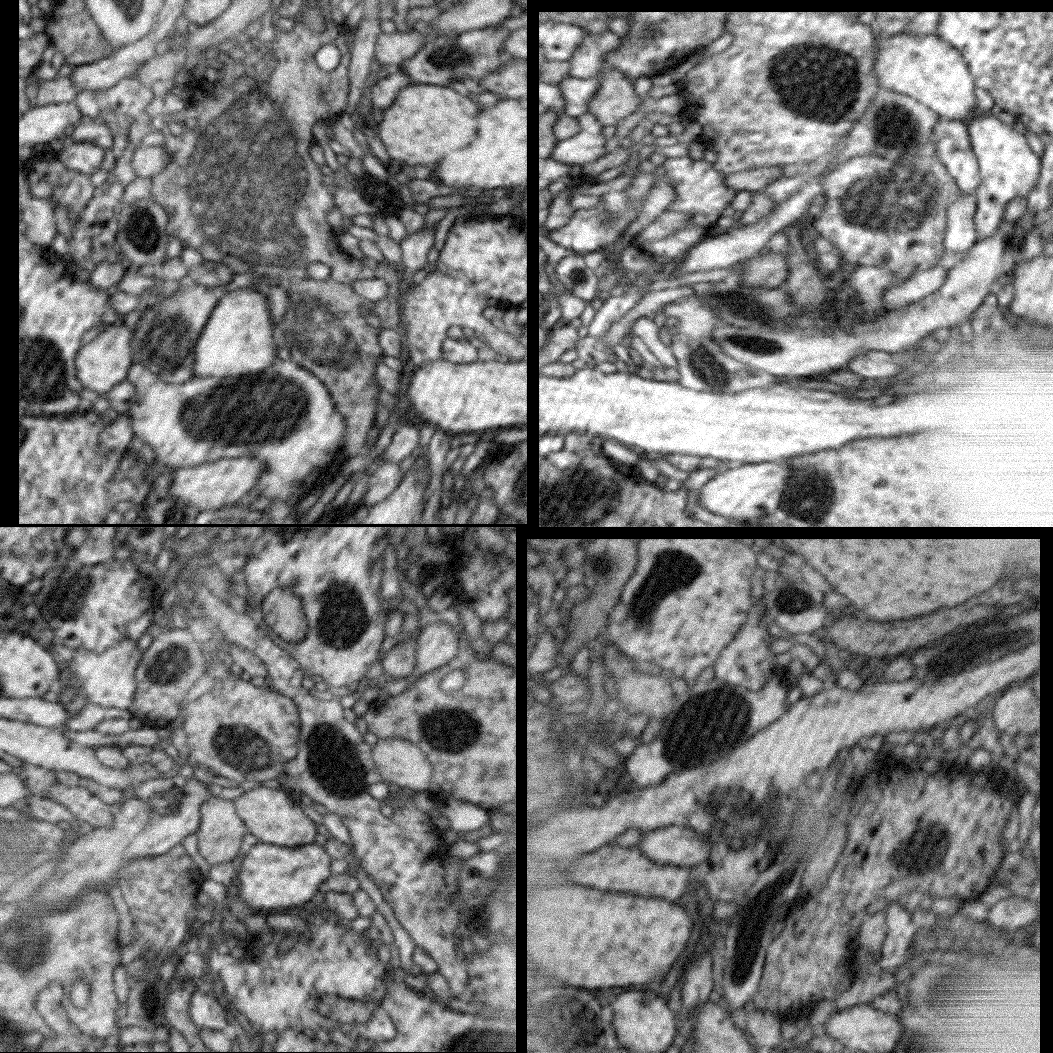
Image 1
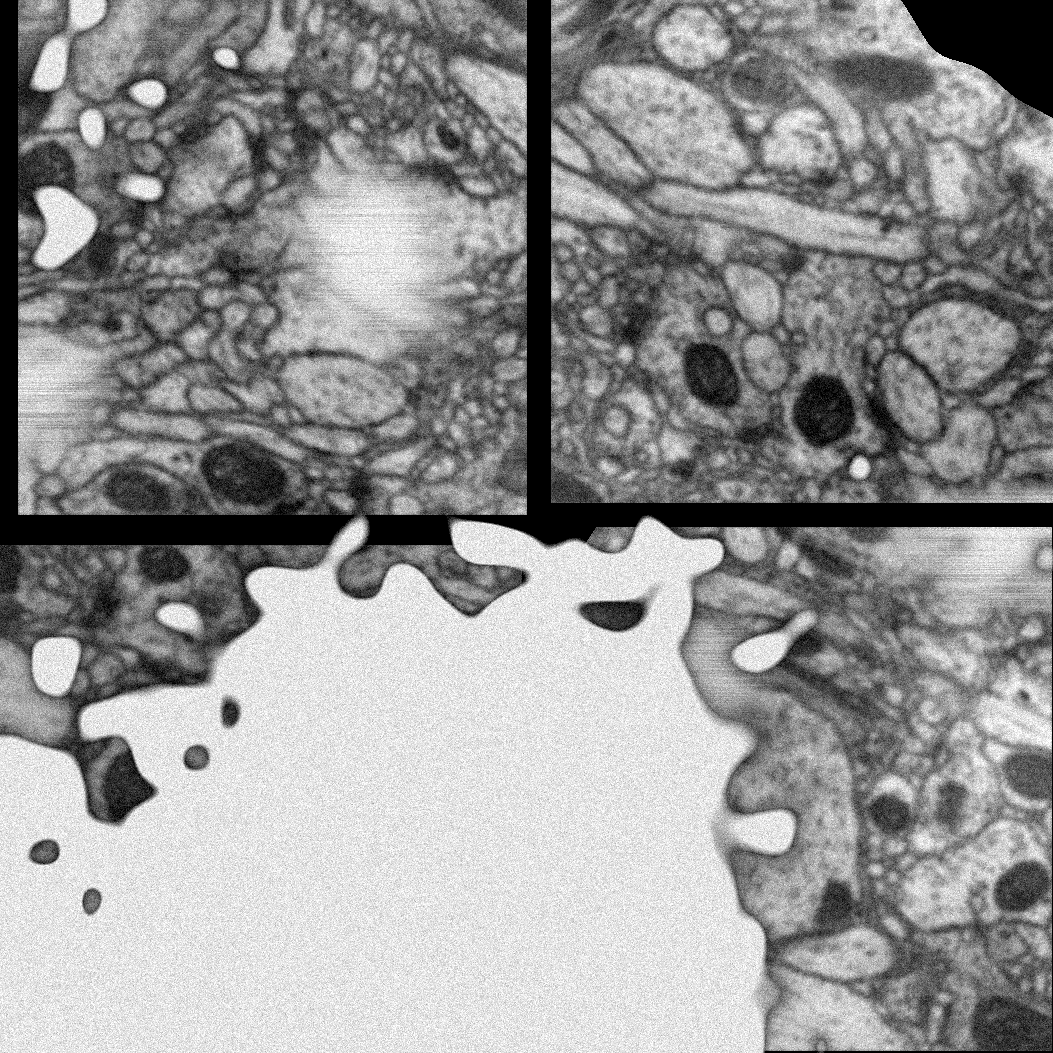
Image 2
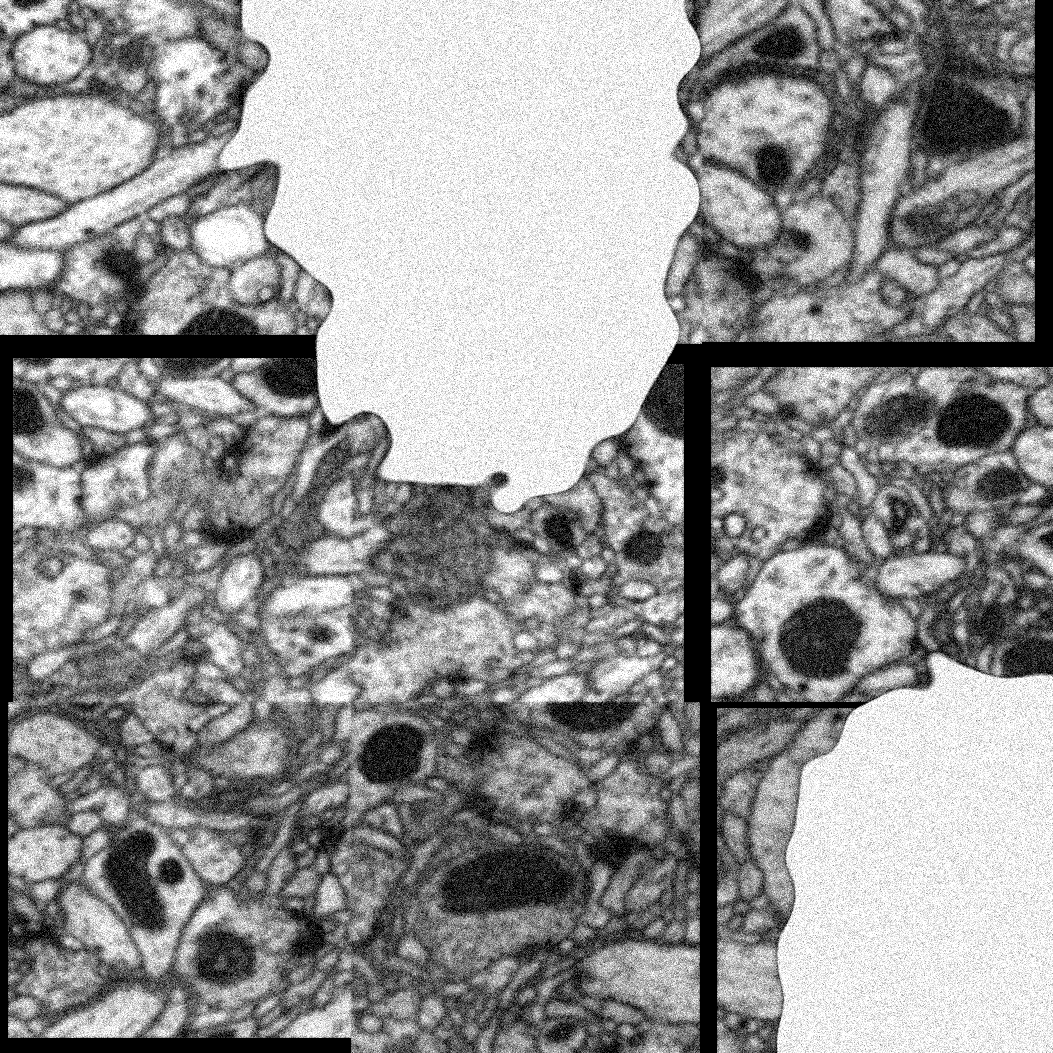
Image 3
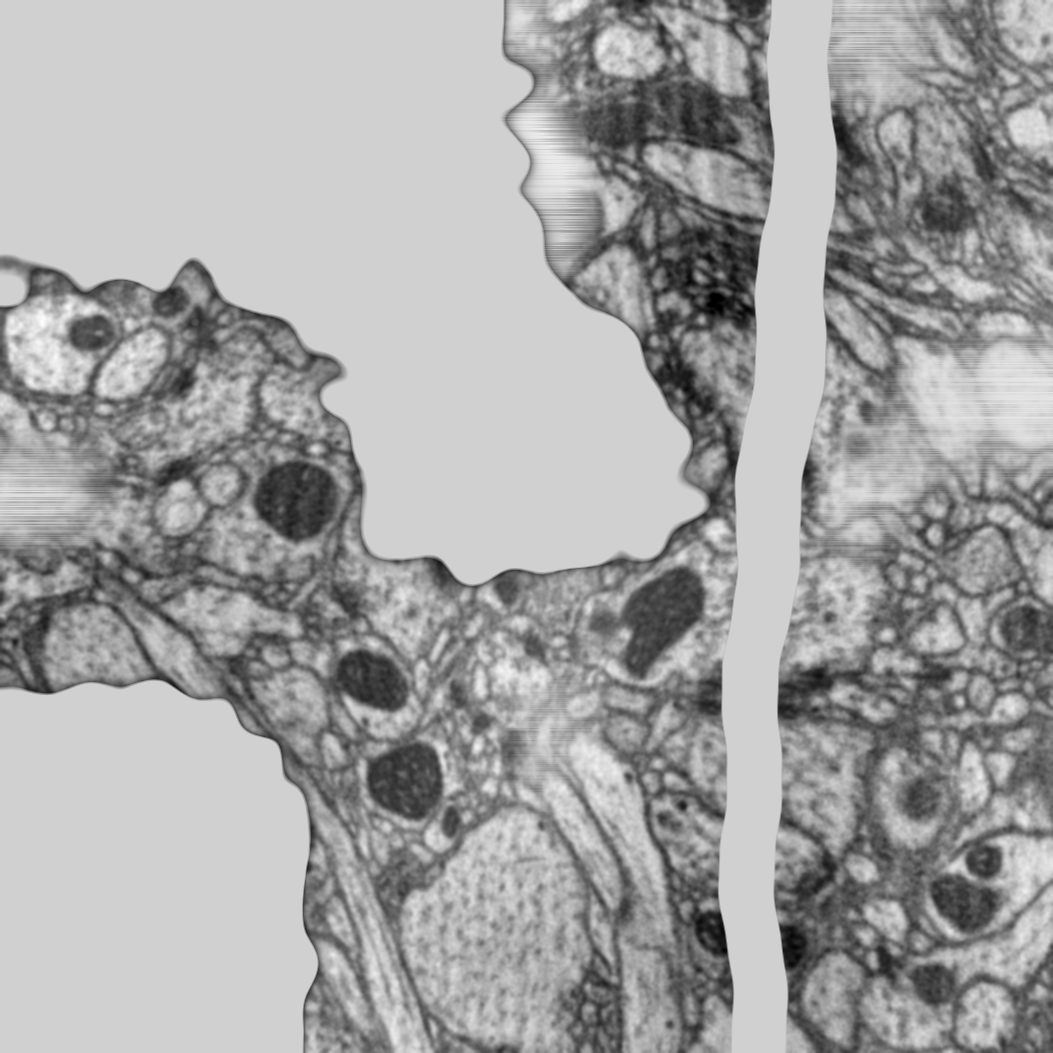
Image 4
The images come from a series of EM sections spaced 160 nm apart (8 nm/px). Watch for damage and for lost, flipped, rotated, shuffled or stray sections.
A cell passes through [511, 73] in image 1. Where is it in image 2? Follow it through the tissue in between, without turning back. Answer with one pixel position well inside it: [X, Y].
[258, 397]

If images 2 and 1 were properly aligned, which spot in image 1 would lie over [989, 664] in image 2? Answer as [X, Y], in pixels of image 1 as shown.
[799, 795]

